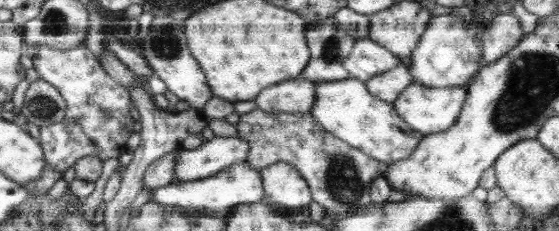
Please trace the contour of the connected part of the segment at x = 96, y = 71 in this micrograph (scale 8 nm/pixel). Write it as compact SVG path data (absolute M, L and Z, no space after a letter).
M36 44L27 46L26 55L32 58L39 79L52 84L67 103L60 123L40 127L38 141L48 166L64 172L86 156L96 156L104 161L130 151L126 141L134 133L136 121L130 111L128 88L110 77L84 44L64 50Z

